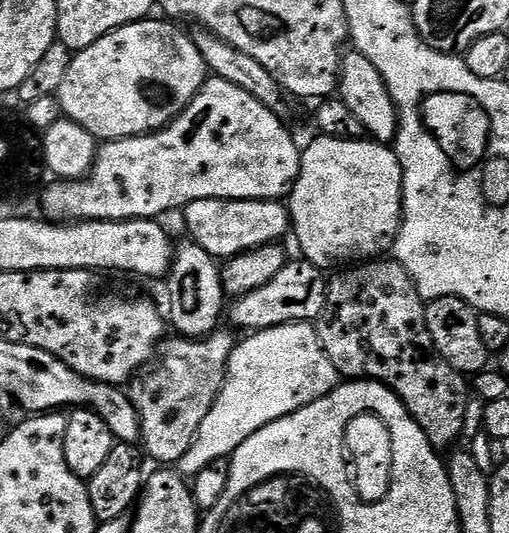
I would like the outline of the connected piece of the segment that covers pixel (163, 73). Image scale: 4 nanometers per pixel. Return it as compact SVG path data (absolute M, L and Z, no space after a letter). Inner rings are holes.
M156 18L127 23L117 31L106 33L106 37L94 41L94 45L73 54L66 78L55 94L63 118L82 125L82 129L98 141L111 141L160 131L188 108L209 78L208 66L202 61L202 53L198 53L196 40L191 34L188 36L186 32L163 23L168 22L163 18Z

